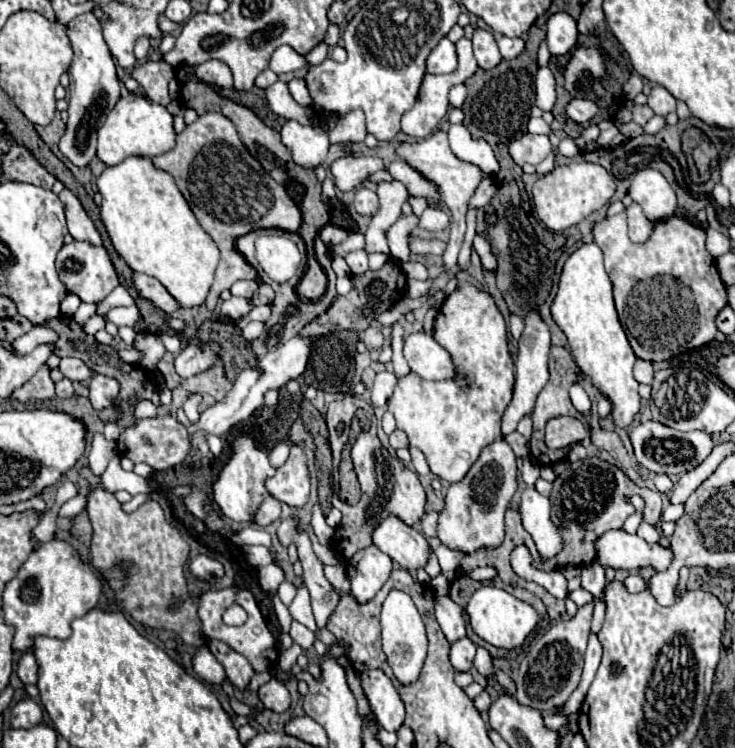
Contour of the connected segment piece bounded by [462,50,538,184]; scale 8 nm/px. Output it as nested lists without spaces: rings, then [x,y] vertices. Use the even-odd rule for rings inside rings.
[[[524,50],[520,56],[514,60],[502,60],[496,68],[492,70],[482,70],[478,68],[474,76],[466,80],[468,88],[468,98],[462,106],[464,112],[464,126],[474,138],[484,138],[492,148],[494,154],[500,162],[500,172],[494,176],[498,184],[506,184],[512,180],[520,180],[522,168],[514,164],[514,160],[508,154],[508,146],[512,140],[520,138],[526,134],[526,124],[532,108],[532,92],[534,92],[534,74],[538,66],[534,56]],[[532,74],[532,76],[530,76]]]

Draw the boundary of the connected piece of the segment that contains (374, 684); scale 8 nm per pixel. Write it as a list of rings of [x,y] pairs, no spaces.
[[[364,670],[360,682],[376,724],[388,732],[396,732],[404,724],[404,710],[392,680],[382,670]]]

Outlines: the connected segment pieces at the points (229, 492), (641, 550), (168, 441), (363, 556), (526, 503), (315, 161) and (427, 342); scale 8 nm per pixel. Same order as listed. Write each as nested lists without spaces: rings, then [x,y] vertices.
[[[242,434],[232,444],[232,458],[222,468],[218,480],[214,482],[214,502],[220,506],[222,514],[234,522],[252,522],[254,508],[258,508],[268,496],[266,480],[274,476],[274,468],[268,462],[270,452],[256,446],[256,434]]]
[[[622,528],[604,532],[596,542],[596,556],[600,558],[600,566],[614,568],[614,570],[638,570],[644,566],[652,566],[656,572],[664,572],[672,562],[672,550],[664,548],[660,544],[648,544],[646,540],[638,538],[636,534],[628,534]]]
[[[158,416],[158,418],[150,418],[150,420],[138,420],[134,428],[128,428],[120,434],[116,446],[118,446],[120,456],[130,458],[134,464],[146,462],[154,470],[166,470],[166,468],[172,468],[172,466],[180,464],[186,458],[188,450],[190,450],[186,428],[172,416],[164,416],[164,418]]]
[[[368,546],[356,552],[350,560],[350,566],[352,568],[346,568],[350,578],[350,594],[360,604],[370,602],[392,572],[390,556],[376,546]]]
[[[526,488],[522,492],[520,514],[522,524],[526,532],[534,538],[540,556],[556,556],[564,544],[556,524],[550,520],[550,500],[538,494],[534,488]]]
[[[288,120],[280,128],[280,138],[298,166],[316,168],[326,162],[330,140],[320,126],[302,126],[296,120]]]
[[[416,332],[406,338],[404,356],[412,372],[424,380],[448,380],[458,376],[458,368],[448,350],[424,332]]]

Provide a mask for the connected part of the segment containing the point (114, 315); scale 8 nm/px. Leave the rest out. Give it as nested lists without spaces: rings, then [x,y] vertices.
[[[126,306],[126,308],[112,308],[108,312],[108,320],[116,326],[134,326],[138,322],[138,308]]]

